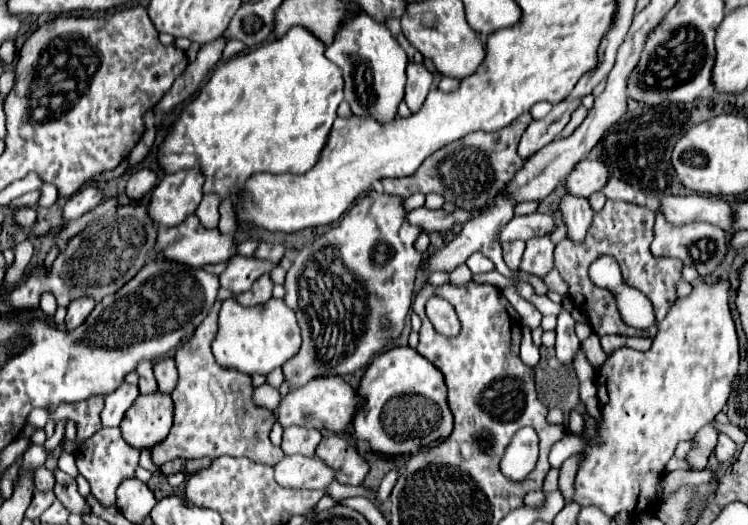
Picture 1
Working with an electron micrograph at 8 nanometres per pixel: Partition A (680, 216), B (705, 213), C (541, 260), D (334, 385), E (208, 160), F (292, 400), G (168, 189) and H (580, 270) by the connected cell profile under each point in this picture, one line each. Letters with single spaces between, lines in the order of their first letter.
A B
C
D F
E
G
H

